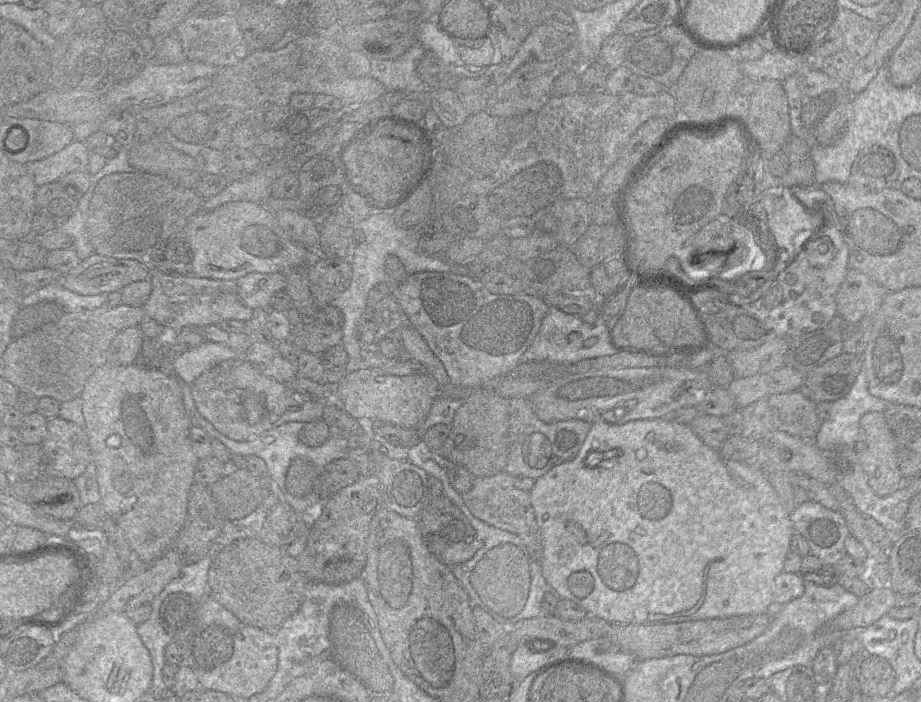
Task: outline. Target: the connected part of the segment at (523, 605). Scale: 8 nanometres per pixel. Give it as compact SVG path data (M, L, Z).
M433 455L413 457L417 466L441 482L443 495L461 510L481 539L481 547L471 559L449 566L468 594L472 607L480 607L505 626L539 616L541 601L550 587L542 575L540 563L530 557L523 541L517 535L491 526L473 516L464 504L462 495L449 483L445 468L439 459Z

